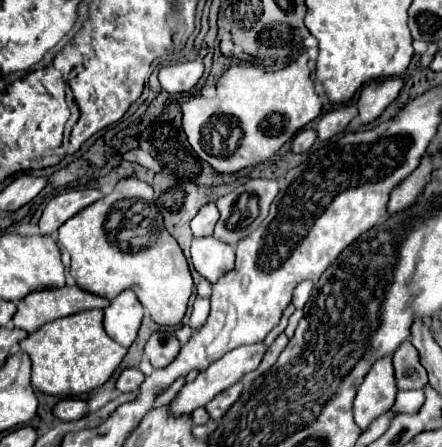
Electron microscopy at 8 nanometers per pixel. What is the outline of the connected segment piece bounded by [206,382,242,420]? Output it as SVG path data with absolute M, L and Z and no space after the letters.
M238 382L238 384L234 384L234 386L230 386L228 390L220 392L212 402L208 402L208 404L206 404L206 410L210 412L212 420L220 420L224 414L228 414L228 410L230 410L232 404L236 402L236 398L240 398L240 394L242 394L242 384Z

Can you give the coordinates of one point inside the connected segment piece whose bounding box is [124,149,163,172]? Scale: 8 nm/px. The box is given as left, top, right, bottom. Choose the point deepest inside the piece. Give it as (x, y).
(139, 156)

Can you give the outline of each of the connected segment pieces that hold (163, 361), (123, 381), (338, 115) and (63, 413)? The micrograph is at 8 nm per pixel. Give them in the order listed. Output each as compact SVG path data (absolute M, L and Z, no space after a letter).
M154 332L144 346L144 354L154 368L168 366L180 352L180 342L172 332Z
M128 368L120 374L118 382L116 382L116 388L120 392L136 392L140 388L140 384L144 382L144 374L138 370L138 368Z
M348 104L336 110L330 110L328 114L324 114L318 122L318 138L320 140L330 140L332 136L344 132L344 128L352 122L352 118L358 116L358 106L356 104Z
M74 398L60 400L60 402L54 406L54 410L52 410L54 418L58 418L58 420L78 420L78 418L86 416L86 412L88 412L88 410L86 410L86 402L74 400Z

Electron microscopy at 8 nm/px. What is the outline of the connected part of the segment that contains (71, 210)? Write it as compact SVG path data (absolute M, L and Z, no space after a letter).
M70 190L70 192L54 196L44 208L42 218L38 222L40 232L54 234L68 218L72 218L76 212L80 212L82 208L90 206L92 202L100 198L102 198L100 190Z

